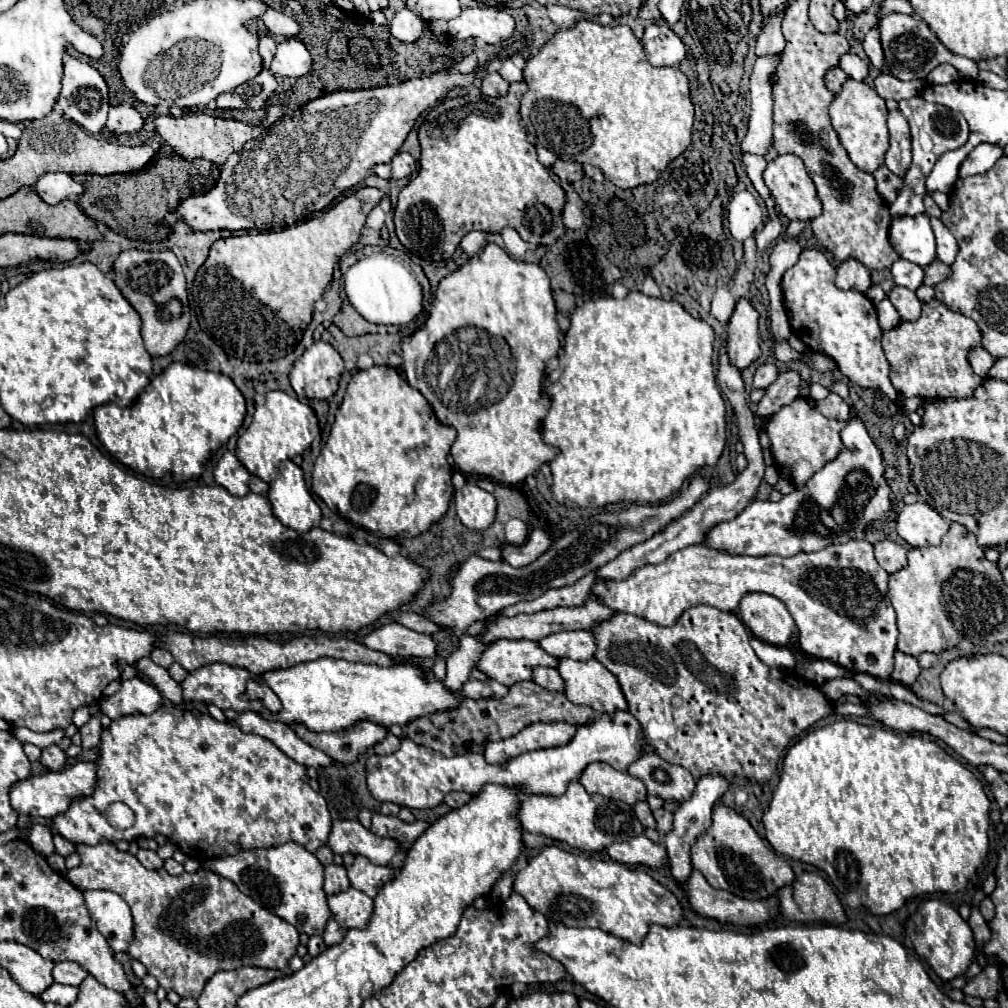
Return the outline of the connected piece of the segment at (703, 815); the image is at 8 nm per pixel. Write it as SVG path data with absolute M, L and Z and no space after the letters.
M704 776L698 780L696 790L692 794L692 798L688 798L686 802L682 802L678 806L678 810L674 812L674 828L672 832L668 832L664 836L664 844L668 848L668 862L670 862L670 874L672 878L680 884L684 884L692 872L692 862L690 862L690 848L696 842L698 836L702 836L710 826L712 826L712 808L714 804L720 800L720 796L728 790L730 782L724 776Z

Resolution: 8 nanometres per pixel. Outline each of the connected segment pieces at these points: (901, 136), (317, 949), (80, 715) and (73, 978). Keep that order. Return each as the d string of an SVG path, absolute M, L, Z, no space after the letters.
M892 110L888 114L888 132L890 148L886 152L884 164L892 174L904 176L908 164L912 164L912 150L910 150L910 128L900 110Z
M321 935L311 936L306 947L308 954L310 954L312 957L318 956L326 949L326 945Z
M96 704L78 708L78 710L74 712L74 716L72 716L72 722L74 722L74 726L76 726L76 728L82 728L82 726L84 726L86 722L88 722L88 718L90 718L92 714L100 714L100 712L98 712L98 706L96 706Z
M58 962L52 974L56 982L72 984L72 986L80 986L82 980L88 976L88 972L84 972L84 968L80 968L80 964L76 962Z

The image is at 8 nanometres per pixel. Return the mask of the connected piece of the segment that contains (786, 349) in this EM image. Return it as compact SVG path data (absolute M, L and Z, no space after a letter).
M778 340L776 342L776 358L782 360L782 362L790 362L790 360L798 360L800 354L788 344L788 340Z

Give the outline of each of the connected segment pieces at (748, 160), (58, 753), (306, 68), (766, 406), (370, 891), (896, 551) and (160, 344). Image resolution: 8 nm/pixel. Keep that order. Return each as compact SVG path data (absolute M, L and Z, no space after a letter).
M742 152L742 162L744 162L746 174L748 174L748 178L752 180L754 188L756 188L758 194L764 198L768 212L774 212L774 198L772 198L770 190L766 188L766 184L764 184L764 180L762 180L762 172L764 172L764 168L766 168L766 158L764 158L764 156L758 156L758 154Z
M48 746L42 750L42 756L40 756L40 762L48 768L48 770L62 770L66 766L66 754L56 746Z
M286 38L282 42L278 42L274 60L270 70L276 76L304 76L308 74L312 68L312 58L310 52L306 50L306 46L302 42L298 42L296 38Z
M794 370L778 374L776 382L766 388L762 400L754 406L754 416L770 420L782 406L792 404L800 396L800 382L802 378Z
M356 856L354 864L348 868L348 878L350 884L374 898L378 890L392 878L392 868L390 866L376 866L364 856Z
M882 540L882 542L874 544L874 550L876 550L878 564L888 574L894 574L894 572L898 572L898 570L902 570L906 566L906 552L908 552L906 546L890 542L890 540Z
M126 250L114 262L114 282L142 318L142 336L150 356L168 356L184 340L190 326L186 278L174 252Z

